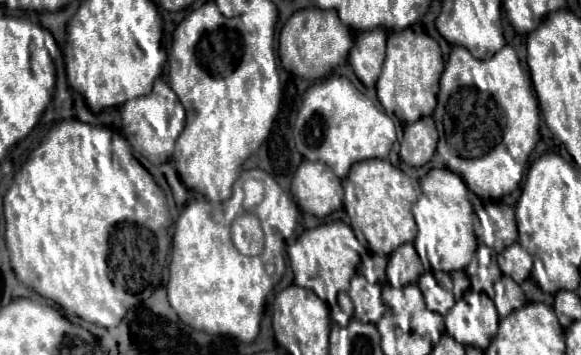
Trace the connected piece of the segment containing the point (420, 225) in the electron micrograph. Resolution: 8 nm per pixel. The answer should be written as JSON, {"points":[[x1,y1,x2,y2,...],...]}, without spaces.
{"points":[[433,168,421,178,421,190,423,196,413,204,417,226,414,246,426,272,463,270,473,260,477,243,495,246,495,222,485,210,487,202,469,191,459,176,445,168]]}

